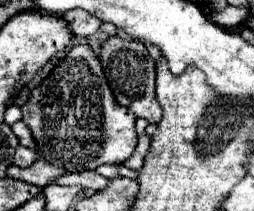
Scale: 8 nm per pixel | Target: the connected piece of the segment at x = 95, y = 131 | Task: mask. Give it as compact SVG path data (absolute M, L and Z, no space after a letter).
M78 44L70 48L68 56L62 58L58 66L42 80L42 84L38 84L30 92L28 102L22 106L22 120L34 136L38 156L50 160L50 164L60 164L60 168L64 168L66 172L94 170L100 164L122 164L134 154L138 144L138 134L134 128L136 116L130 108L116 104L116 98L112 96L112 90L106 82L102 64L88 44Z

